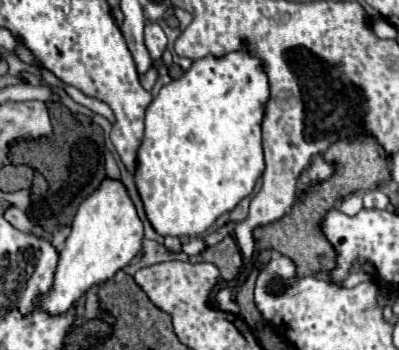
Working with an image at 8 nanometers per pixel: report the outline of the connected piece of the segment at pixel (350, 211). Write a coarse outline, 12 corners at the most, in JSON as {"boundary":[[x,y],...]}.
{"boundary":[[362,193],[348,195],[338,203],[344,215],[356,215],[362,209]]}

